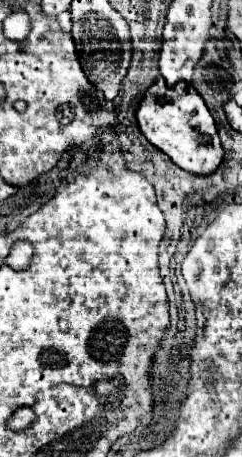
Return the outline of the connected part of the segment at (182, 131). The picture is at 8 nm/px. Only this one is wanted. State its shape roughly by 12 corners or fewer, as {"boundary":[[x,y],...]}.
{"boundary":[[159,76],[141,100],[145,138],[189,174],[225,152],[197,90]]}

